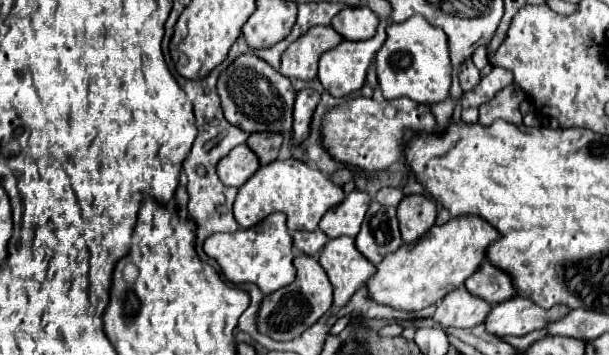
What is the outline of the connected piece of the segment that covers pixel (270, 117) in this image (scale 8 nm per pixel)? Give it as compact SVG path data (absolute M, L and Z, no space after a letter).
M241 55L221 71L217 93L221 97L225 119L239 129L253 129L245 133L255 133L255 129L291 129L295 89L289 79L257 55Z

